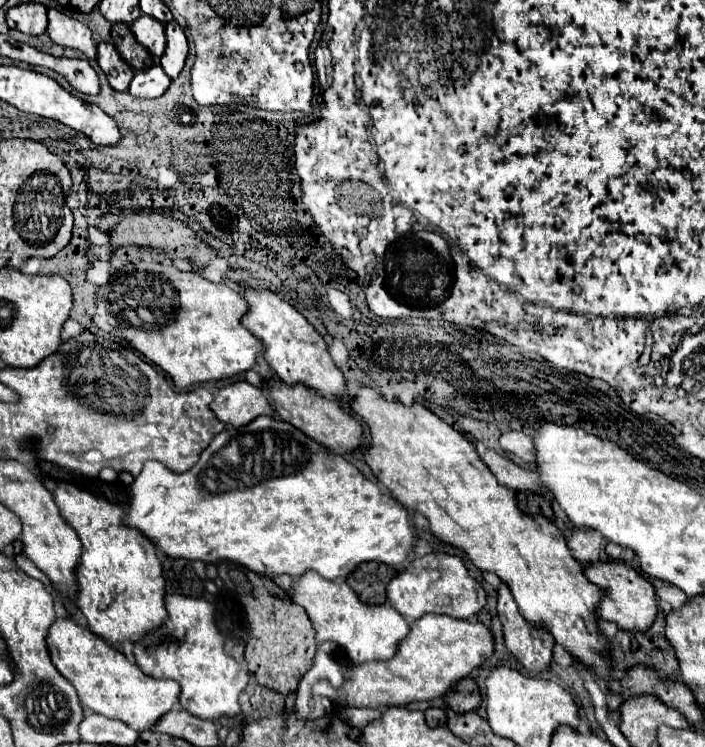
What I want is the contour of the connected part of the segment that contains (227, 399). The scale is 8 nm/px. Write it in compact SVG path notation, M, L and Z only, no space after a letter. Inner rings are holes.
M237 381L219 389L211 403L211 411L217 415L219 421L229 423L233 427L247 425L259 415L275 417L275 411L269 405L269 399L263 389L247 381Z

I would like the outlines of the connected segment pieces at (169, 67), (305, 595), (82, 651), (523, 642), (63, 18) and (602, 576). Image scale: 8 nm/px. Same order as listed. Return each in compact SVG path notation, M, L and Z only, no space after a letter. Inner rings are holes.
M171 21L165 25L165 33L167 33L167 49L161 57L161 67L165 69L165 73L171 77L171 79L177 79L183 65L185 65L185 59L187 59L187 53L189 53L189 45L187 45L187 37L183 33L183 29L179 27L177 21Z
M307 571L303 577L293 581L291 599L307 611L307 615L317 631L317 643L333 641L333 643L345 647L347 657L353 663L389 661L397 653L399 643L409 633L409 623L393 607L365 605L359 601L355 591L347 583L327 581L321 575L317 575L315 571Z
M57 619L49 631L47 637L47 645L49 645L49 653L51 659L55 663L55 667L59 669L59 673L69 679L69 683L77 689L81 703L99 713L105 715L109 719L119 719L125 725L129 725L135 731L147 731L151 729L165 713L169 713L171 709L179 707L179 683L171 681L171 679L153 679L149 675L145 675L137 665L131 665L123 653L119 653L117 649L113 649L109 643L105 643L101 637L93 635L89 629L79 627L73 619Z
M507 585L499 589L497 613L503 623L507 649L517 657L517 661L531 673L541 673L553 661L553 637L541 627L533 627L523 619L517 603Z
M49 9L47 33L49 33L51 41L55 41L57 45L77 49L77 51L85 53L87 59L97 59L97 43L93 41L93 33L81 21L73 19L57 9Z
M597 561L597 563L591 563L591 565L585 565L585 575L597 587L607 591L607 595L603 597L603 601L599 605L599 611L597 611L601 619L613 621L621 629L627 629L627 631L631 631L631 629L647 631L653 625L653 621L659 613L659 607L657 607L655 587L647 577L643 577L633 567L629 567L625 563L619 563L619 561Z

